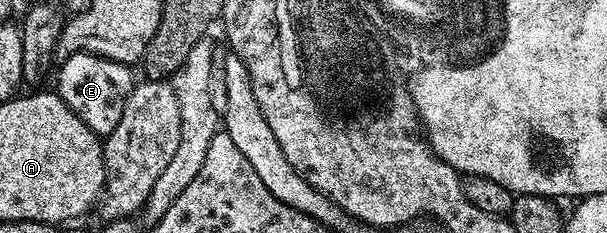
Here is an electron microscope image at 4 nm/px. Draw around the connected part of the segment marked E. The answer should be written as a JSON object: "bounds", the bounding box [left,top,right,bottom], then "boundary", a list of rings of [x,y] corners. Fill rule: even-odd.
{"bounds":[57,51,133,135],"boundary":[[[80,51],[74,53],[70,59],[62,62],[59,68],[59,86],[57,92],[62,97],[64,103],[68,105],[90,127],[93,132],[100,135],[108,135],[117,123],[121,120],[122,111],[125,108],[126,100],[133,88],[133,80],[131,81],[132,70],[126,65],[122,65],[119,61],[111,61],[108,57],[99,57],[95,53]]]}

